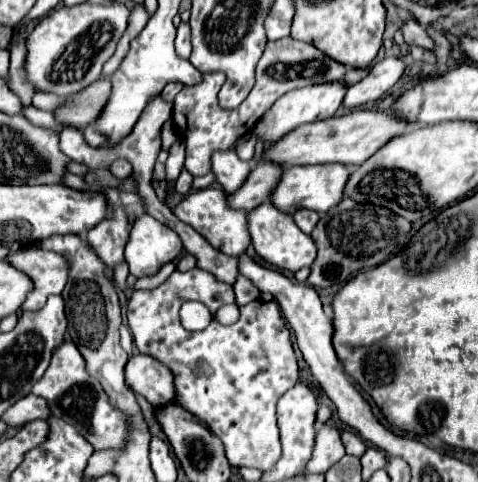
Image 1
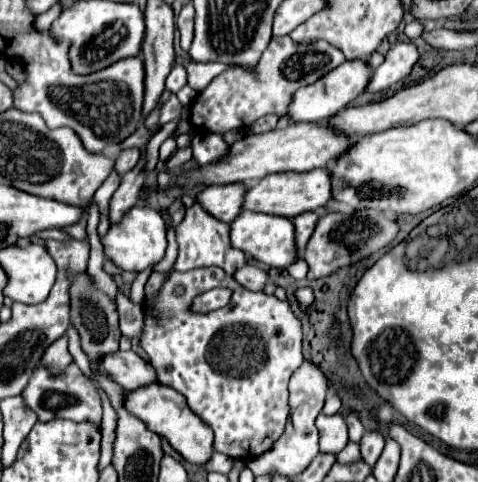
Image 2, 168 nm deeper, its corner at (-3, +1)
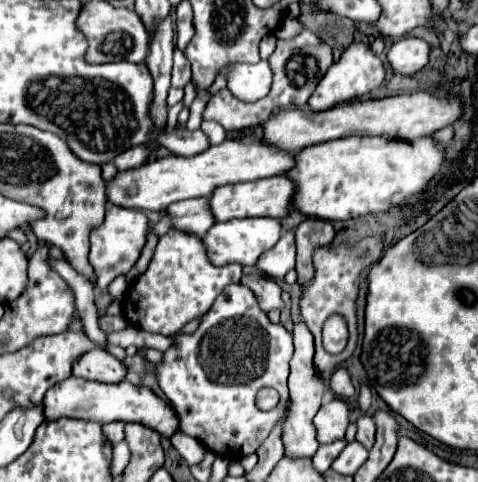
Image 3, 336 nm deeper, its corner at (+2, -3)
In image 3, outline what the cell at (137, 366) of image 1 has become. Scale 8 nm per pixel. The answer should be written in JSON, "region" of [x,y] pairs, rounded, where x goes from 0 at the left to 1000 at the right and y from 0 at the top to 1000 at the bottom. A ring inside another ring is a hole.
{"region":[[[195,724],[165,741],[153,757],[153,778],[174,782],[186,790],[207,790],[207,795],[253,795],[266,778],[266,761],[257,749],[241,745],[236,737],[220,732],[215,724]]]}

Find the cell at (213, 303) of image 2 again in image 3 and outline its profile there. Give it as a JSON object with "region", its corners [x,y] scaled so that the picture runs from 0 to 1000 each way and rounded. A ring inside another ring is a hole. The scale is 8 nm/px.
{"region":[[[358,475],[354,483],[333,492],[324,529],[308,562],[282,583],[282,591],[274,591],[274,608],[262,612],[257,649],[262,662],[287,683],[337,695],[366,695],[395,666],[421,662],[441,641],[467,595],[479,587],[500,587],[500,579],[500,546],[450,554],[433,533],[433,508],[421,492]]]}

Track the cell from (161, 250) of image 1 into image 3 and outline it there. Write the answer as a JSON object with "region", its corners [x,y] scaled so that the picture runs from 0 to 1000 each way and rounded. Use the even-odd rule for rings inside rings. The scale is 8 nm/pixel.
{"region":[[[224,425],[220,459],[203,475],[190,479],[186,546],[199,558],[207,600],[220,600],[241,575],[270,566],[270,558],[287,546],[287,537],[308,504],[308,479],[312,479],[312,454],[299,438],[266,434],[266,429],[249,429],[249,425]]]}

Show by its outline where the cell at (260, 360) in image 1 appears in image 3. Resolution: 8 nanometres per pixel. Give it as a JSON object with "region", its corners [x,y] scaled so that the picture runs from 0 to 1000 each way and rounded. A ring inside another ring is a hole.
{"region":[[[492,587],[462,604],[408,691],[362,699],[358,720],[341,732],[341,749],[324,757],[324,774],[337,811],[374,861],[379,894],[416,911],[450,944],[483,956],[533,940],[596,865],[609,741],[613,695],[588,670],[563,666],[525,600]],[[546,803],[571,803],[588,820],[588,836],[563,857],[533,849],[533,815]]]}

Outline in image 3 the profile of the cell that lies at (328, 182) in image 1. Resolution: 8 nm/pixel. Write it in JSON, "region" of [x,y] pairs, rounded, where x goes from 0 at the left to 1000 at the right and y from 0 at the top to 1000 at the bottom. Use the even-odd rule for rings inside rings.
{"region":[[[600,363],[559,367],[542,376],[500,380],[500,384],[471,384],[467,392],[450,392],[441,405],[441,438],[450,442],[454,459],[479,459],[479,454],[508,454],[508,450],[571,450],[592,454],[613,438],[613,405],[617,405],[617,380]]]}

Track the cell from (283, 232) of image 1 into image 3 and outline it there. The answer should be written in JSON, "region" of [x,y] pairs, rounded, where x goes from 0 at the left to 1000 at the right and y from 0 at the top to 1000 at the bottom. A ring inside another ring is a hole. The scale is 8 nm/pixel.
{"region":[[[538,450],[538,454],[483,454],[471,463],[450,463],[425,492],[433,504],[437,537],[446,550],[471,546],[500,546],[500,550],[538,550],[542,533],[571,517],[588,492],[588,463],[584,454]]]}

